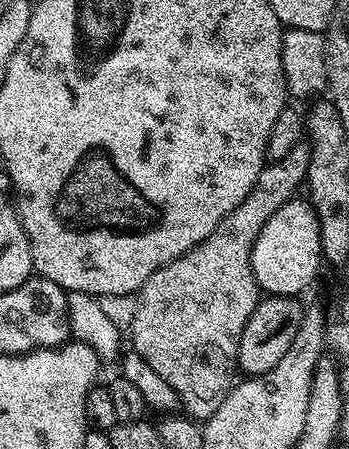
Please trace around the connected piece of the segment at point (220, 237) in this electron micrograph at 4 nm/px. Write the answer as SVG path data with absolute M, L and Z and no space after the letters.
M297 144L289 153L278 160L269 160L262 168L259 178L255 178L255 186L251 186L251 194L219 222L219 226L206 240L199 242L191 250L187 250L179 258L175 258L167 266L155 270L151 278L142 286L137 296L135 322L131 329L133 335L132 351L139 353L143 362L163 378L166 386L173 389L180 407L194 421L208 420L215 410L219 410L219 402L227 398L229 389L235 383L235 361L239 338L243 334L243 326L251 318L259 299L257 279L251 266L251 254L255 246L255 238L259 238L259 230L267 226L267 218L279 210L288 200L298 195L297 187L306 183L309 174L309 145Z

